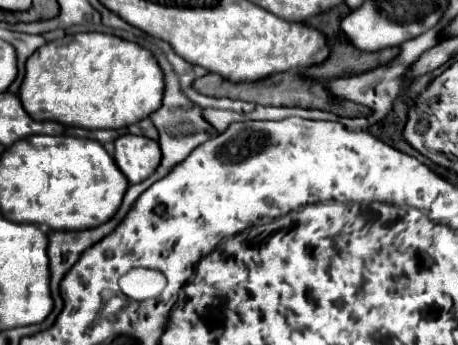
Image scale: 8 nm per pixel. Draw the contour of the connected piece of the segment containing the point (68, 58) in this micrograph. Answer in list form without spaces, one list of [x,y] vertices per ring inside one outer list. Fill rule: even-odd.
[[[81,32],[65,36],[41,46],[27,60],[27,74],[19,90],[23,108],[35,116],[35,120],[55,120],[63,126],[79,126],[87,130],[99,128],[125,128],[149,118],[163,104],[165,80],[155,56],[129,40],[121,40],[101,32]]]

